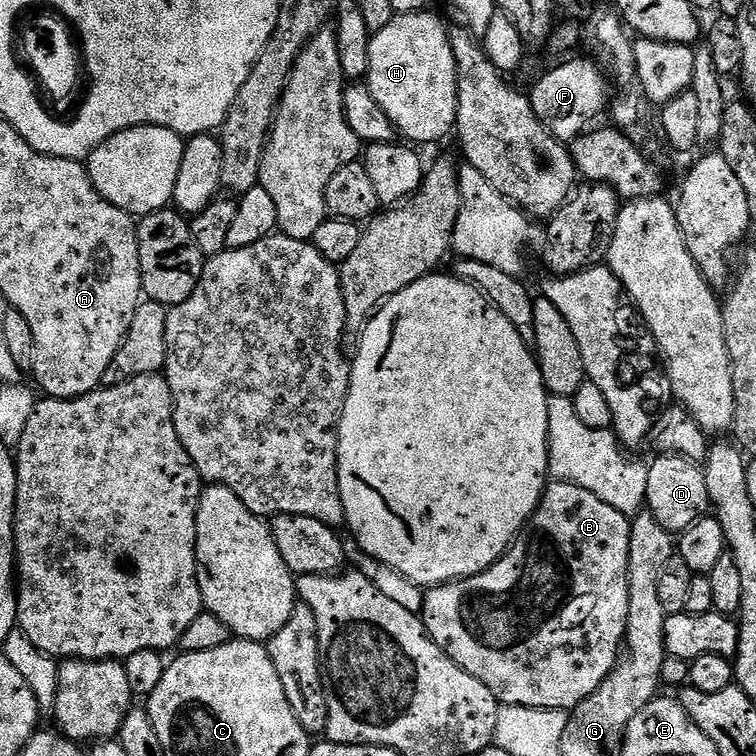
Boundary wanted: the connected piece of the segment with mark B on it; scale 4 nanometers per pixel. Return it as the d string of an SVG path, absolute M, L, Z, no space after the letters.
M560 484L558 490L564 496L545 491L526 535L517 536L498 562L477 576L438 584L424 593L422 616L428 637L466 674L474 674L501 705L577 708L602 686L624 647L630 610L631 519L573 484Z

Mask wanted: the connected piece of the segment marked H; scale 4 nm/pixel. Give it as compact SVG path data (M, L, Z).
M428 11L399 13L386 30L375 32L370 42L370 70L366 77L374 102L382 106L397 133L416 146L432 144L443 136L451 137L458 110L456 63L448 37L450 28Z

